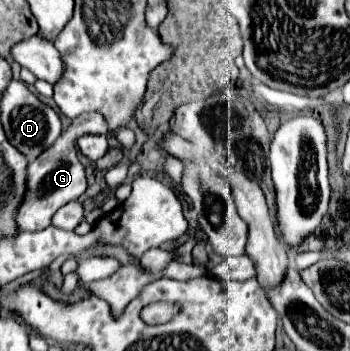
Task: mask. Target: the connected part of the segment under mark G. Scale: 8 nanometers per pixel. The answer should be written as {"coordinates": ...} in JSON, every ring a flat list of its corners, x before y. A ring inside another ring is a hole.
{"coordinates":[[96,112,80,114,76,120,72,120,68,130,62,132,62,136,50,146,50,150,46,150,42,154,42,168,38,168,38,158,28,164,26,194,24,194,24,200,20,202,18,212,16,212,16,228,20,232,48,228,52,214,60,206,64,206,64,204,68,204,72,200,78,200,86,192,88,180,86,180,84,166,78,162,76,140,82,134,106,134,106,132,108,132,108,122,106,122,106,118,100,112,98,114]]}

